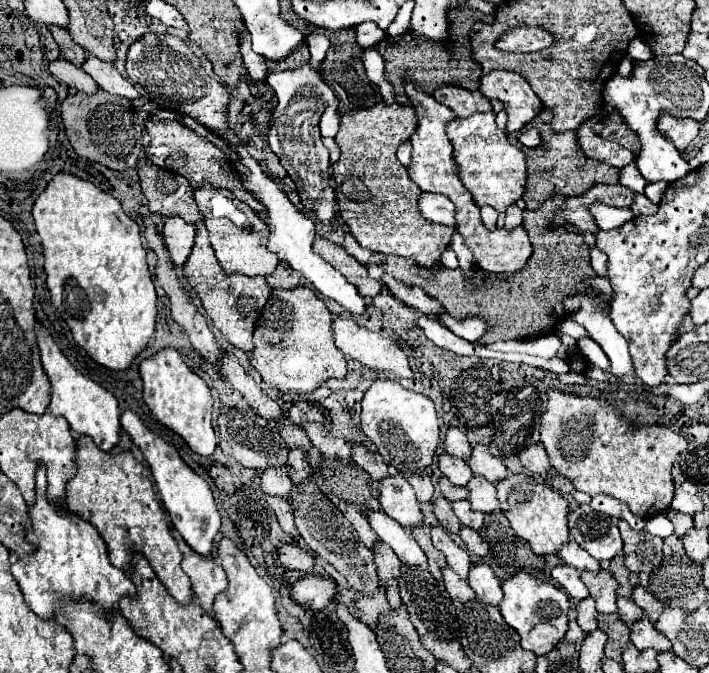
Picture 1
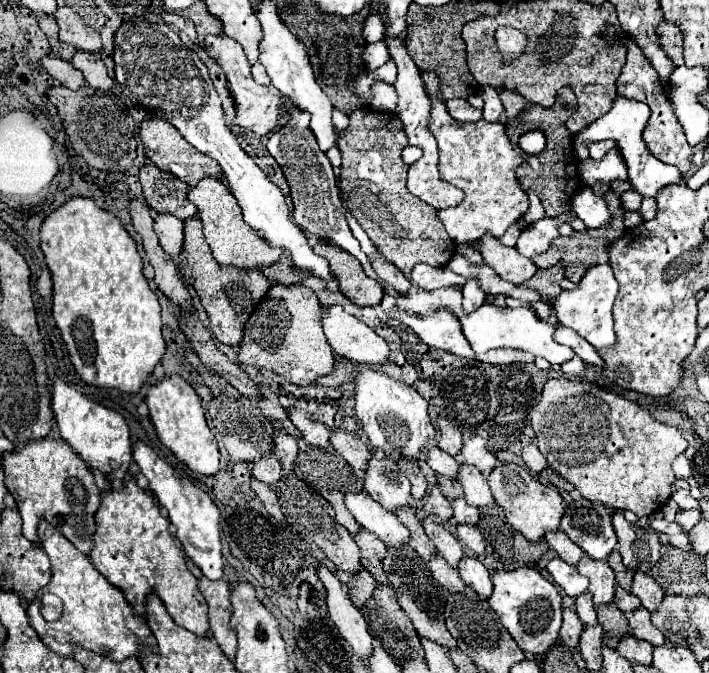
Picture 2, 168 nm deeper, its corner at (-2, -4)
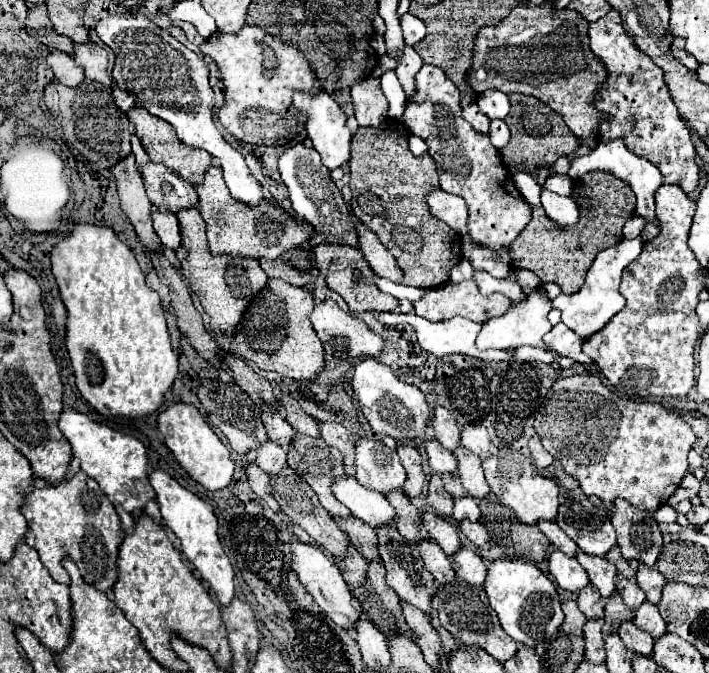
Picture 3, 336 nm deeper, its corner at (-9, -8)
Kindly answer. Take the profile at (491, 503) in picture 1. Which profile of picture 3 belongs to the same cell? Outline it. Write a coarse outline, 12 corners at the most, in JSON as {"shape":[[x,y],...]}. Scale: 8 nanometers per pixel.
{"shape":[[457,446],[457,470],[473,498],[491,488],[481,460],[471,450]]}

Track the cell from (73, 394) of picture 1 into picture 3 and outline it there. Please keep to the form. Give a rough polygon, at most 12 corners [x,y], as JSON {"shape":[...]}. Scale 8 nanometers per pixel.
{"shape":[[71,408],[59,430],[115,508],[155,500],[137,438]]}

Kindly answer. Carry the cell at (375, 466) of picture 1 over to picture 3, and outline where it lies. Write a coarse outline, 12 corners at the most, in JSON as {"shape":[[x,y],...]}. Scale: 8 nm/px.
{"shape":[[321,422],[319,434],[353,470],[353,436],[343,424]]}

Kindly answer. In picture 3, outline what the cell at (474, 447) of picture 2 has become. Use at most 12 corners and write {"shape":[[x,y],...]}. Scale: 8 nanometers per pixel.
{"shape":[[483,426],[461,430],[461,444],[481,460],[491,454],[489,434]]}

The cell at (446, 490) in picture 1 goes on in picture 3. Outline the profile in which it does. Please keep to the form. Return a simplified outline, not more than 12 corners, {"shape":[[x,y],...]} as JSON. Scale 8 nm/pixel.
{"shape":[[457,474],[443,476],[443,484],[455,498],[467,496]]}

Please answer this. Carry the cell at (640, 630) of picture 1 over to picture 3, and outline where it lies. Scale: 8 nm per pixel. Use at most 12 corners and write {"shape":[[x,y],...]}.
{"shape":[[647,600],[635,610],[633,622],[653,638],[665,634],[665,620]]}

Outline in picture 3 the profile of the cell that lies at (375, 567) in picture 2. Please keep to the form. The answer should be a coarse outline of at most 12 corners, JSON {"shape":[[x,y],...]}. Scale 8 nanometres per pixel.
{"shape":[[355,516],[333,518],[367,560],[379,560],[375,530]]}

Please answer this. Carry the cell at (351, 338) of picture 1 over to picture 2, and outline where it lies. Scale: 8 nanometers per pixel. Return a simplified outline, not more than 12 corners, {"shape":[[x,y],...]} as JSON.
{"shape":[[342,306],[322,324],[338,356],[374,366],[390,348]]}

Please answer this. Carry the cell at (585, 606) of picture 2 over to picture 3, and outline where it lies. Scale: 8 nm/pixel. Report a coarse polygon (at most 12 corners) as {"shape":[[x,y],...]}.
{"shape":[[593,584],[579,590],[587,618],[603,618],[603,598]]}

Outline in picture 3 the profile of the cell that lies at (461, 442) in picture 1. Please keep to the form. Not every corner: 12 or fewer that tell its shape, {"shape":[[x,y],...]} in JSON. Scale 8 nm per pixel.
{"shape":[[435,406],[435,440],[453,452],[459,428],[449,410]]}

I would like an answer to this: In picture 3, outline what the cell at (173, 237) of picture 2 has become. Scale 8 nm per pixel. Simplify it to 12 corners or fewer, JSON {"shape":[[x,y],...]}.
{"shape":[[153,210],[151,220],[161,246],[181,246],[175,214]]}

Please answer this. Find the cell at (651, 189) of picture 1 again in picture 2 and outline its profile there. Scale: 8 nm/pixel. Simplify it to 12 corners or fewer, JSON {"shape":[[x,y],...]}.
{"shape":[[642,198],[640,214],[644,220],[656,216],[656,200]]}

